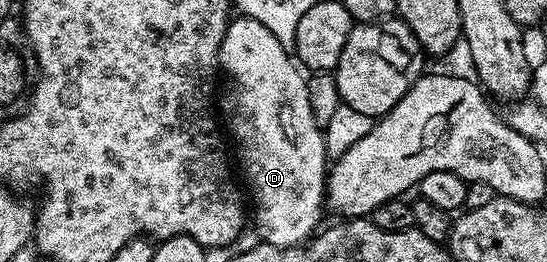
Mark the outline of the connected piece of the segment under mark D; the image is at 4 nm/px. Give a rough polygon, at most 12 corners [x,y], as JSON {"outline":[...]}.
{"outline":[[235,17],[220,114],[267,246],[300,246],[328,194],[303,71]]}

